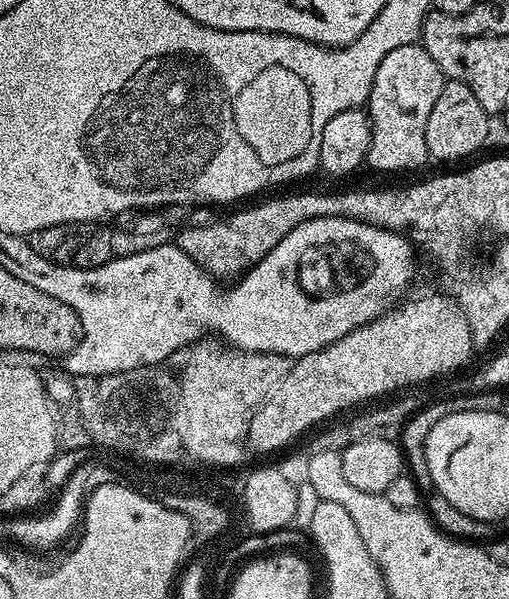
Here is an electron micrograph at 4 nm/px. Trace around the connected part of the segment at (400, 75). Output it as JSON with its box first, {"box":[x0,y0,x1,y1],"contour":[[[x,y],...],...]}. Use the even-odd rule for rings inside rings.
{"box":[366,43,444,173],"contour":[[[421,43],[396,47],[396,51],[384,55],[380,67],[376,67],[376,79],[372,79],[372,91],[368,102],[368,116],[372,139],[368,147],[366,165],[382,173],[402,173],[405,169],[418,169],[428,161],[426,152],[426,124],[428,115],[440,91],[444,78],[436,59],[428,55]]]}

